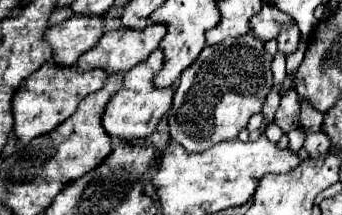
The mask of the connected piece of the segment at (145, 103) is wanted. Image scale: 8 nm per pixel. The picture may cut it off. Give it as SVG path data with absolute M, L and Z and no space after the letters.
M153 51L149 55L147 61L139 63L135 69L123 73L123 83L117 89L117 93L111 95L103 115L101 115L101 123L103 129L109 137L113 139L121 139L121 141L133 141L133 139L141 139L141 137L149 137L155 127L159 125L159 121L163 119L163 115L169 111L171 107L171 99L173 99L173 89L155 89L151 85L151 77L159 71L159 65L163 65L163 53Z

